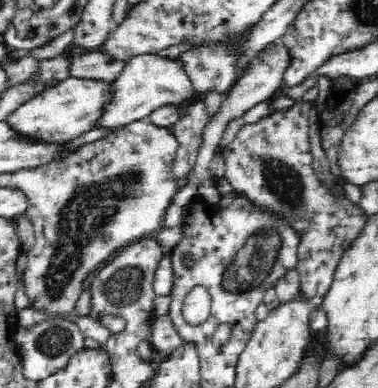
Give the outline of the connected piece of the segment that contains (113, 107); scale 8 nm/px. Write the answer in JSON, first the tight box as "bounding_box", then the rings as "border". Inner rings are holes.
{"bounding_box":[95,53,198,132],"border":[[[152,53],[130,57],[119,77],[110,82],[110,89],[109,101],[103,105],[103,113],[95,123],[96,129],[110,132],[138,120],[147,120],[155,109],[163,105],[182,106],[198,95],[183,67],[175,60]]]}

